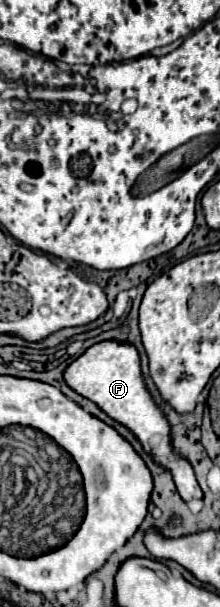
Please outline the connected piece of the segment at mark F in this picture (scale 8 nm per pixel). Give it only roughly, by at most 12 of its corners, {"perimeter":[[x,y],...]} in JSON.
{"perimeter":[[97,343],[65,383],[125,425],[167,469],[183,501],[201,499],[173,449],[129,343]]}

